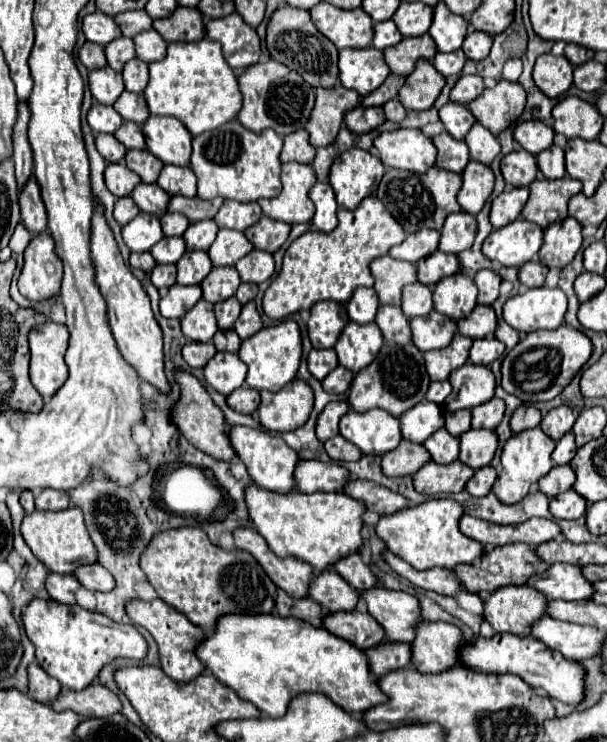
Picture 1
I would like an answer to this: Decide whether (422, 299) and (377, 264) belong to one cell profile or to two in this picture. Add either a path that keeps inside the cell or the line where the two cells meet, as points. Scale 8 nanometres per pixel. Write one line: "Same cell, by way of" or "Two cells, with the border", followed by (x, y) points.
Two cells, with the border (401, 306), (403, 288), (405, 286), (408, 286), (410, 283), (415, 283), (417, 280)

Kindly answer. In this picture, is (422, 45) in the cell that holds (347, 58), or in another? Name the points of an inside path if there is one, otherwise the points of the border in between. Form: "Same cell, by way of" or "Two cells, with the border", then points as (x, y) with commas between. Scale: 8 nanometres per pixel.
Two cells, with the border (382, 51), (384, 61), (386, 62), (386, 65), (388, 65), (391, 74)

